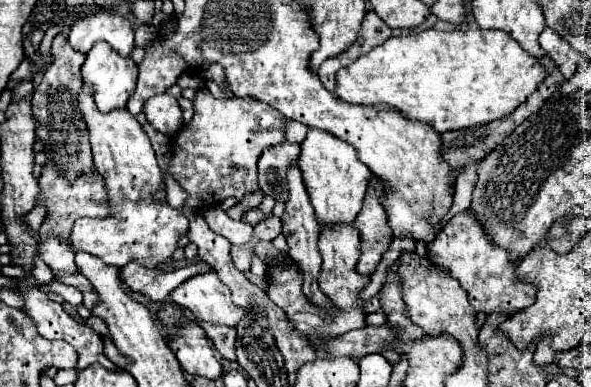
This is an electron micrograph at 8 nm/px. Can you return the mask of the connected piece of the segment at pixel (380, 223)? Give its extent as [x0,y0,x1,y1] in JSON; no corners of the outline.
[353,176,393,276]

